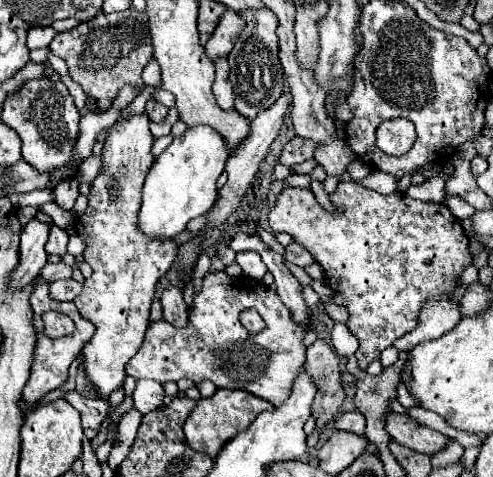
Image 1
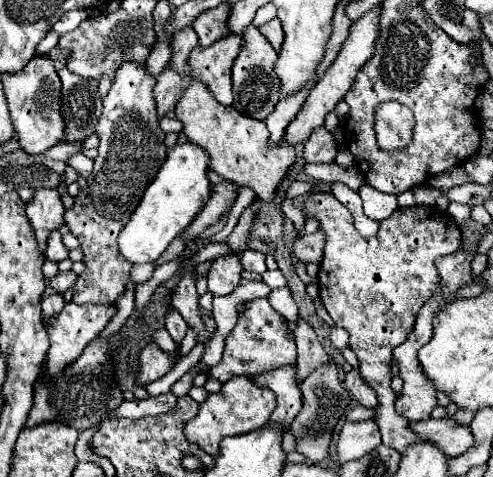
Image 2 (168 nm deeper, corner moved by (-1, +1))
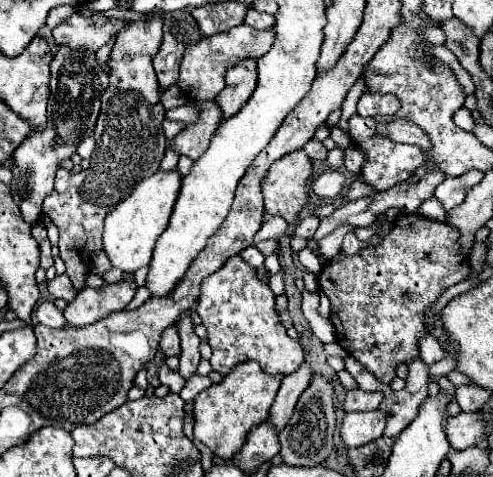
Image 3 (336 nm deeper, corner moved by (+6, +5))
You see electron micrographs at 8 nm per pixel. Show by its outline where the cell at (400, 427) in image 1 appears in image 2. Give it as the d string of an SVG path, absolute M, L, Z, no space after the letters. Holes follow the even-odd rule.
M426 419L410 423L410 427L420 439L432 441L448 457L458 457L466 453L474 443L470 427L460 425L454 419Z

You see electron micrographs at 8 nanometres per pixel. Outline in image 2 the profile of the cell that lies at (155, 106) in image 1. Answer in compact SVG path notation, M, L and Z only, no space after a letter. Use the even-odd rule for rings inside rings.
M164 67L164 71L158 75L158 83L154 87L154 99L158 105L158 115L164 117L168 111L174 109L178 103L184 87L188 87L190 77L180 75L178 71L172 71L172 67Z

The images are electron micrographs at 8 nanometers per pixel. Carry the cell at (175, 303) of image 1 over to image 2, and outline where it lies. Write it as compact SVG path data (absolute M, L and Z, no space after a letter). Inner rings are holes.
M170 309L170 311L166 313L166 331L170 333L170 337L174 339L176 345L182 343L184 335L186 335L186 331L188 331L186 321L184 321L184 319L180 317L180 313L174 311L174 309Z

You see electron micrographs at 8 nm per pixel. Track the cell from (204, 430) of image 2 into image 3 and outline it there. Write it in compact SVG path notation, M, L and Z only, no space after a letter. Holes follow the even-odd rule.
M253 361L239 363L221 383L211 385L195 397L193 437L207 445L217 457L231 459L235 453L241 451L249 429L269 415L269 407L273 405L273 399L279 391L279 383L281 377L265 375Z

